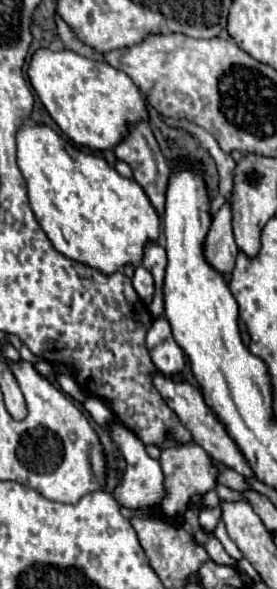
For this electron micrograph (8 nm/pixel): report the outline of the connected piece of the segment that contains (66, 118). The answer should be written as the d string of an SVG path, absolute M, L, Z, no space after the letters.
M36 49L30 55L26 73L50 117L78 145L96 151L112 149L138 119L148 117L140 89L124 71L102 61L86 59L70 49Z

